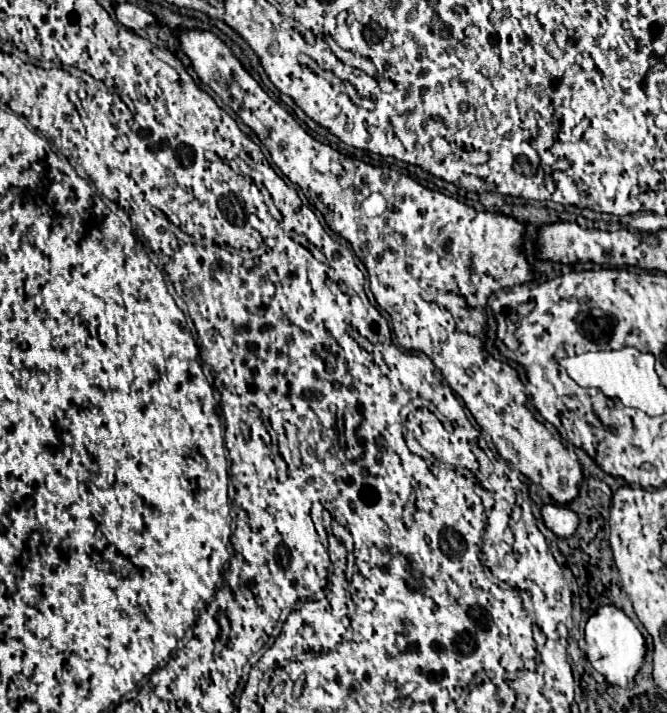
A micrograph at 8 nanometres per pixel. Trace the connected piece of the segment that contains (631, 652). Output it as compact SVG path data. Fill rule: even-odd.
M601 606L585 626L585 642L587 642L587 656L597 672L601 672L609 684L627 686L637 670L643 664L645 656L645 638L637 630L637 626L615 606Z

